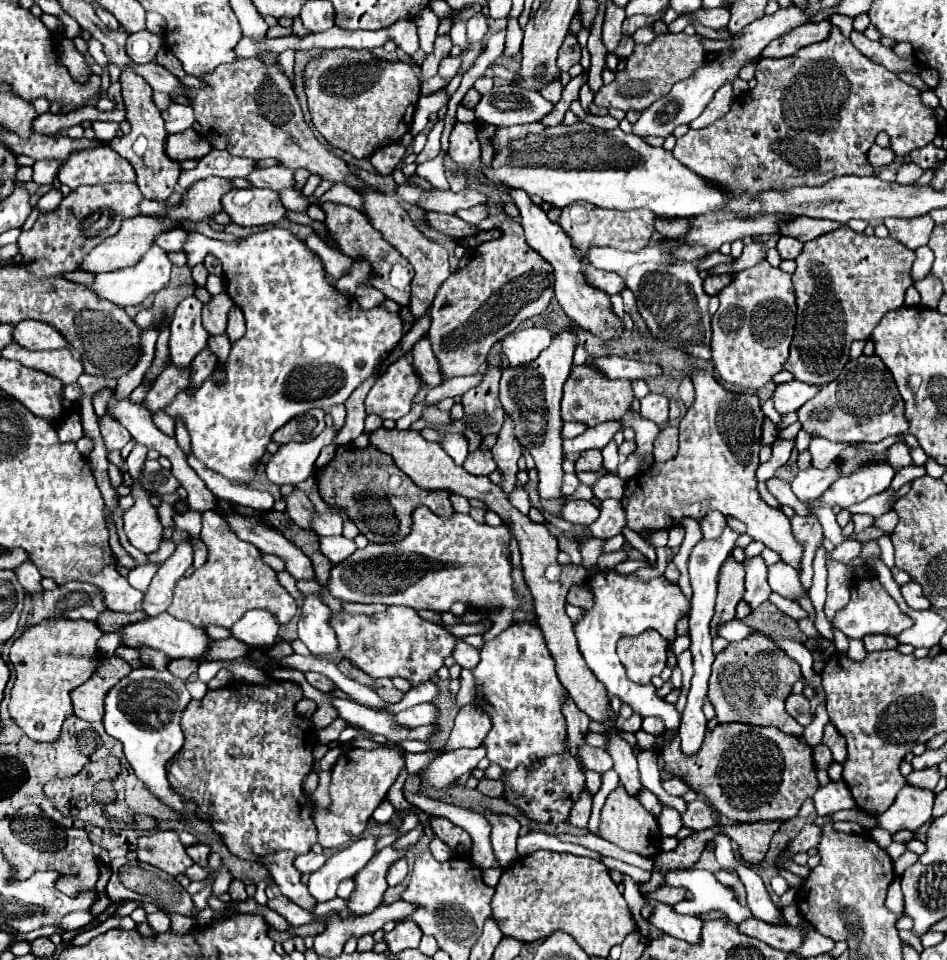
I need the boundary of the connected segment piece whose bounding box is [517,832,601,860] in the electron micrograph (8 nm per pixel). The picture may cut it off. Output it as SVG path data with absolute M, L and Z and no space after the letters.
M531 832L527 836L519 836L519 840L517 840L517 854L519 856L533 854L535 850L557 850L557 852L569 852L569 854L575 854L575 856L589 856L589 858L595 858L595 860L601 858L599 852L593 852L593 850L579 846L579 844L559 842L557 838L543 834L543 832Z

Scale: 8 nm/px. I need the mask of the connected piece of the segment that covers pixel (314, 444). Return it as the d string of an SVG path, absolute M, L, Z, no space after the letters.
M325 428L315 440L309 442L289 442L279 448L277 454L271 456L267 462L267 476L273 484L291 484L297 488L301 482L313 476L315 460L319 452L329 446L335 436L339 434L337 428Z

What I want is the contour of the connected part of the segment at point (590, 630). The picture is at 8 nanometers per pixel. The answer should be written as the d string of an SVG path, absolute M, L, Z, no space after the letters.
M613 570L599 572L593 580L587 582L587 588L593 592L595 604L591 610L583 610L583 618L575 624L575 636L587 666L597 676L597 680L603 682L609 696L617 696L623 704L629 704L641 718L655 716L665 722L665 730L677 730L681 724L681 714L675 704L663 700L657 694L655 686L639 686L629 682L625 668L615 652L615 644L619 636L637 636L649 628L661 632L661 636L665 636L667 640L675 640L675 624L683 614L689 612L687 598L675 582L669 582L665 578L639 582Z

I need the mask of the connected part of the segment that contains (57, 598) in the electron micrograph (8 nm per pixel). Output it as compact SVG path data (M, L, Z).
M67 582L55 590L47 590L43 596L33 596L35 608L29 618L29 626L45 618L87 618L95 620L107 610L101 600L101 590L85 582Z

